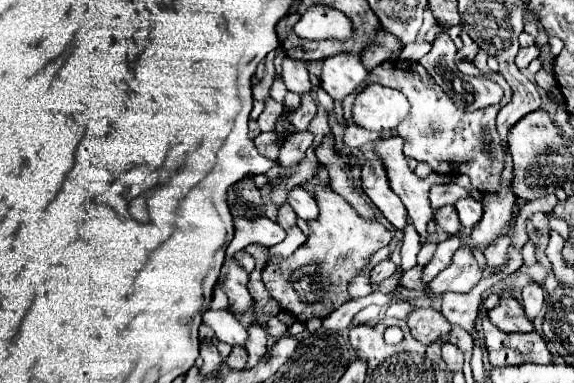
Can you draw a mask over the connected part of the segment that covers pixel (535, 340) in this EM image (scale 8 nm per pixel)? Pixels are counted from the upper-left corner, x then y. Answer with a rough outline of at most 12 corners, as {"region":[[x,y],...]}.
{"region":[[488,318],[482,330],[492,366],[552,364],[536,330],[506,334]]}

